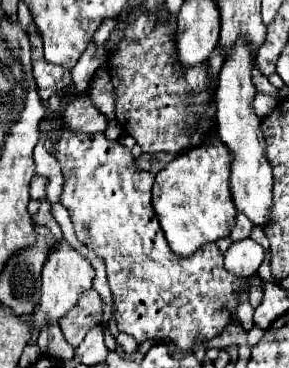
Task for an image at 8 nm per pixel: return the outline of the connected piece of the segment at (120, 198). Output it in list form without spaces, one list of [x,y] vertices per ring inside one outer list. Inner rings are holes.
[[[65,131],[61,135],[61,139],[55,143],[55,149],[53,149],[57,161],[61,163],[61,171],[63,171],[63,177],[65,177],[65,187],[63,187],[63,195],[61,195],[61,203],[67,207],[69,215],[71,215],[71,221],[75,223],[75,233],[77,233],[77,239],[81,243],[85,243],[89,249],[93,249],[107,265],[107,279],[109,279],[109,285],[111,285],[111,291],[113,291],[113,297],[115,297],[115,319],[117,319],[117,327],[119,331],[131,335],[137,343],[143,343],[143,341],[149,341],[149,339],[169,339],[171,343],[175,343],[177,349],[191,349],[195,345],[201,345],[201,343],[207,343],[211,341],[213,337],[217,337],[225,325],[235,317],[235,311],[239,307],[239,291],[245,291],[249,293],[249,279],[239,279],[235,275],[231,275],[225,267],[223,267],[223,253],[219,251],[217,243],[207,243],[203,245],[197,255],[189,257],[189,259],[183,259],[183,257],[177,257],[167,241],[165,241],[165,235],[161,231],[161,225],[155,217],[155,211],[151,207],[151,185],[153,185],[153,175],[147,173],[147,171],[139,171],[133,167],[133,155],[129,149],[125,149],[119,141],[109,141],[103,133],[69,133]],[[83,227],[89,227],[89,231],[85,231]]]

